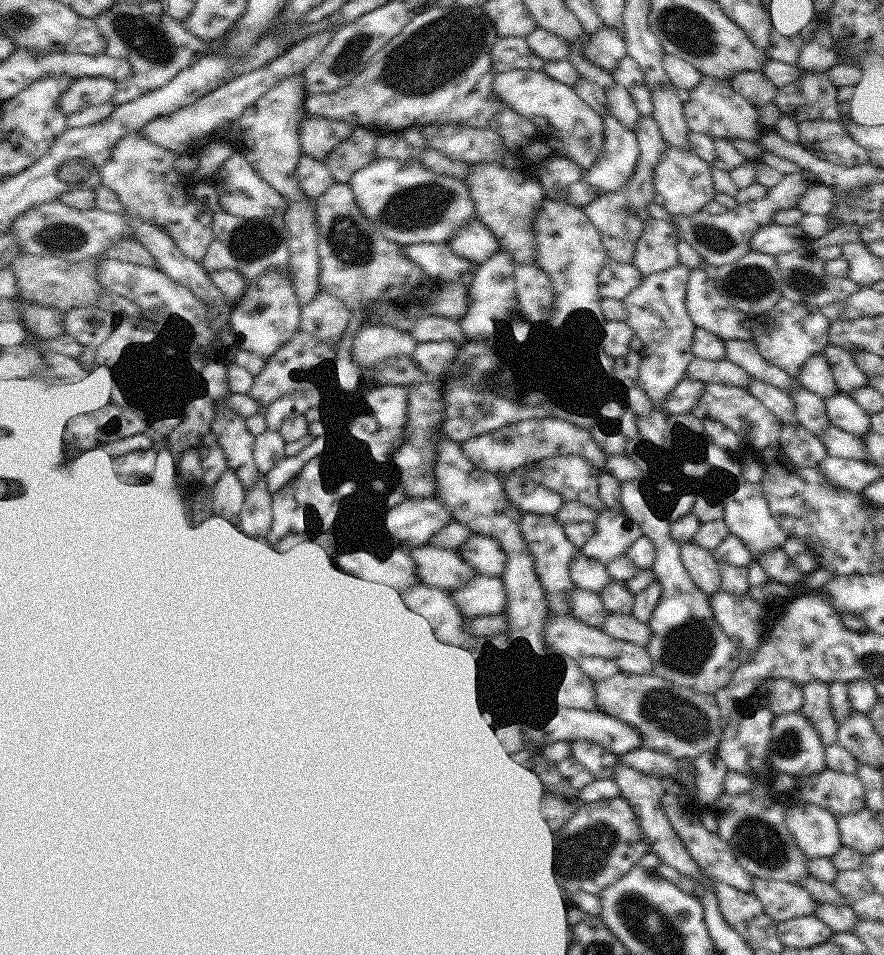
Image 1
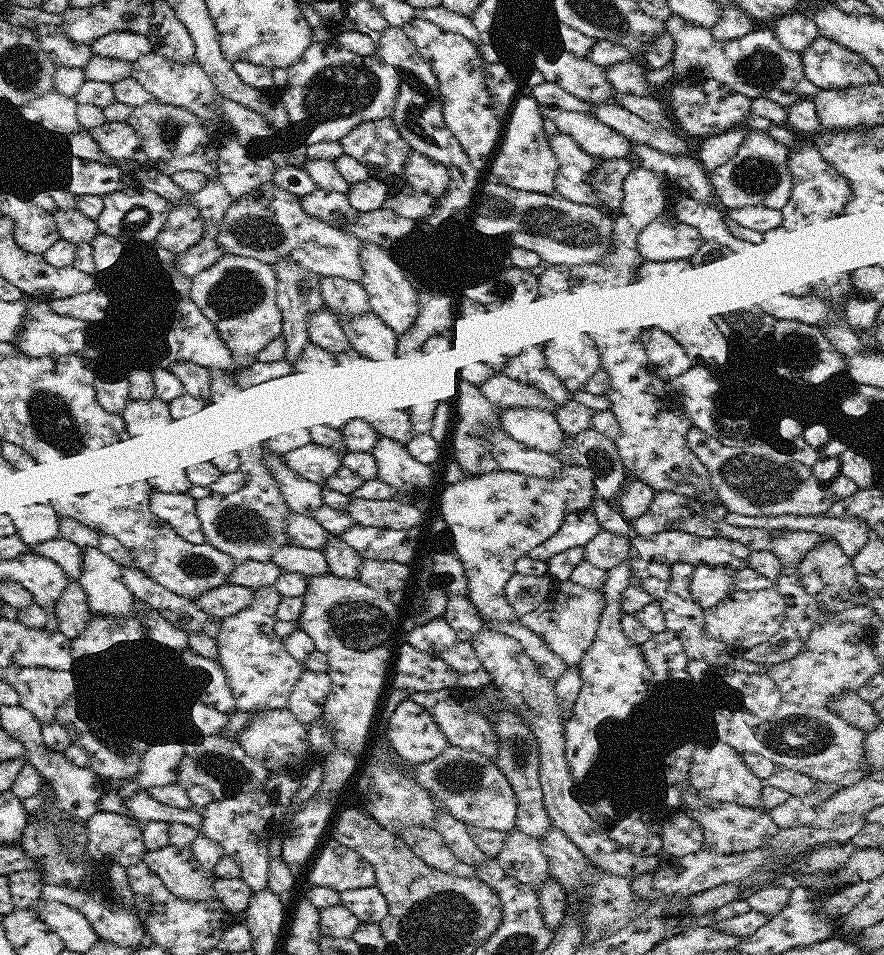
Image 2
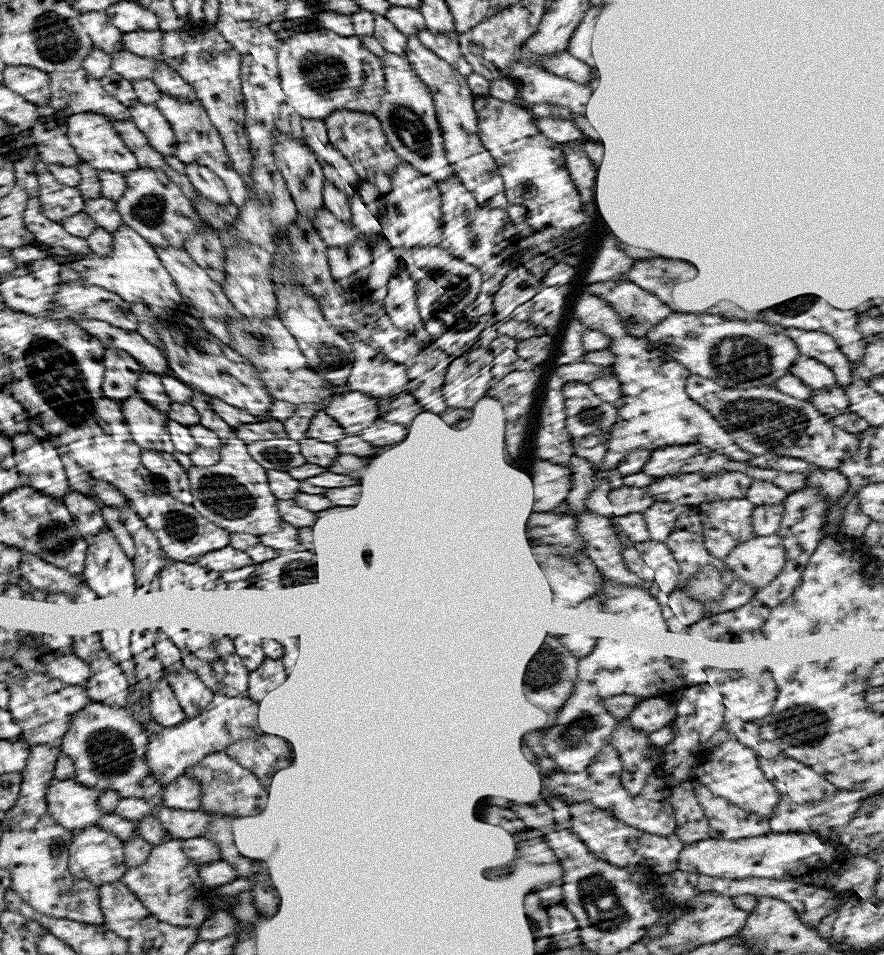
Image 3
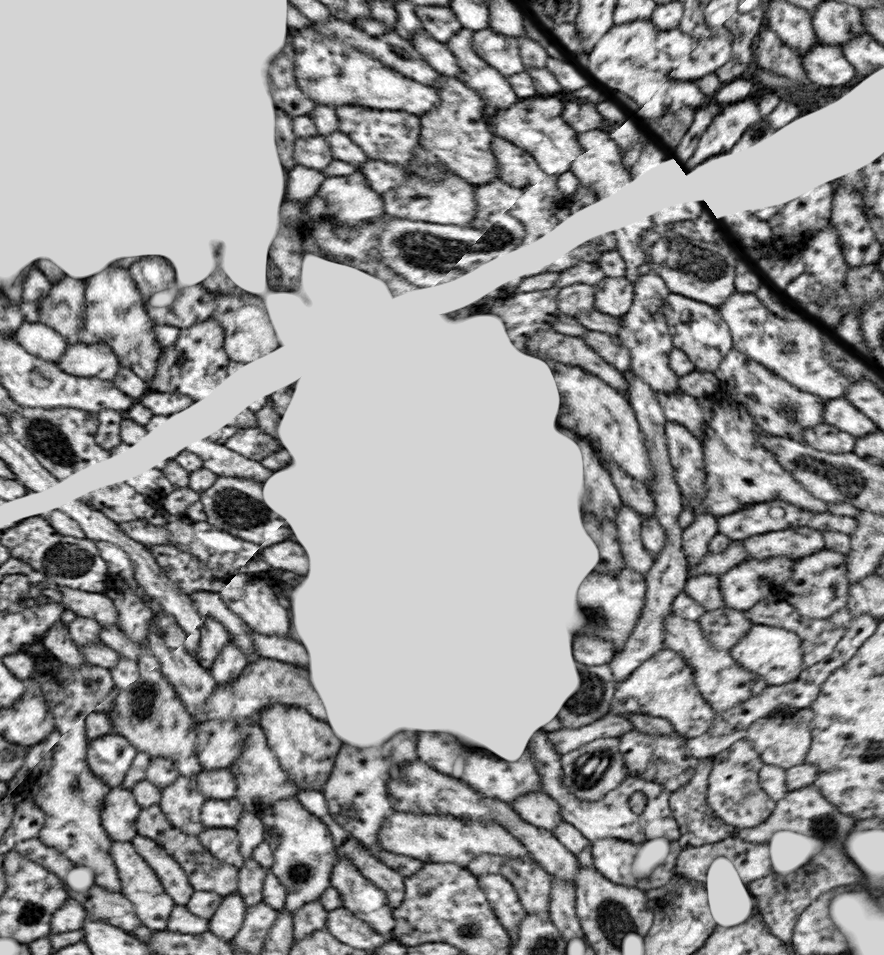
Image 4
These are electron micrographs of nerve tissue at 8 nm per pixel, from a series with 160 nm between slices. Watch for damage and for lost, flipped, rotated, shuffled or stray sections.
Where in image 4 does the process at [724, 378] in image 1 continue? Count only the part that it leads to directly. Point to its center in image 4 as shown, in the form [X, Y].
[293, 557]

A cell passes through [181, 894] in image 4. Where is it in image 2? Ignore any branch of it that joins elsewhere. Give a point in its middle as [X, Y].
[187, 877]

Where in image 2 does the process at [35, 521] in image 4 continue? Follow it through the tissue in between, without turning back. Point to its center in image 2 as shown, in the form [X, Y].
[43, 578]

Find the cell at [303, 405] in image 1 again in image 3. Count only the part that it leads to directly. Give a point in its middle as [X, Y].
[567, 580]

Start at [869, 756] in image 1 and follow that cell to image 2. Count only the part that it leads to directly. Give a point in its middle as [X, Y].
[74, 227]

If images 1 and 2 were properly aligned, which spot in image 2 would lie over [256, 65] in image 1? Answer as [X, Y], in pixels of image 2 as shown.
[599, 950]

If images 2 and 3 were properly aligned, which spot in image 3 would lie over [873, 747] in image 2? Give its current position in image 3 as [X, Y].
[870, 738]

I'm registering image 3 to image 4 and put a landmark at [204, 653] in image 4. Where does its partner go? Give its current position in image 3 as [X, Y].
[172, 700]

